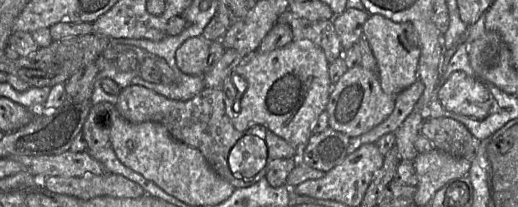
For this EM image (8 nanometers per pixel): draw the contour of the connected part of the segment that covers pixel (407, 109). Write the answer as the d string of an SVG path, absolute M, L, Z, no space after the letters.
M417 79L412 85L400 92L395 99L395 107L392 113L380 124L368 132L350 139L348 154L357 150L366 143L375 143L377 140L390 132L396 132L407 116L413 111L416 103L424 92L424 84Z

